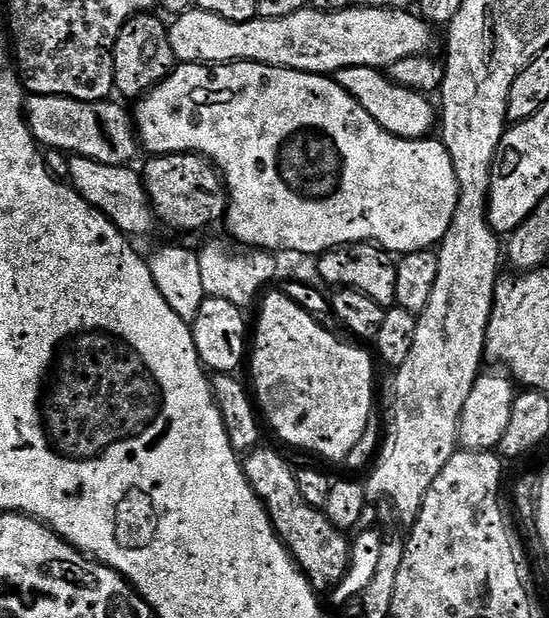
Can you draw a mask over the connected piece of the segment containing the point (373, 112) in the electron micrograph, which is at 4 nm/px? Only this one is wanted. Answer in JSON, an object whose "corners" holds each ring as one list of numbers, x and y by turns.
{"corners":[[346,67,334,72,333,77,389,133,402,139,422,139,432,134,431,126,437,123,437,107,427,100,430,98,424,92,402,87,377,67]]}

